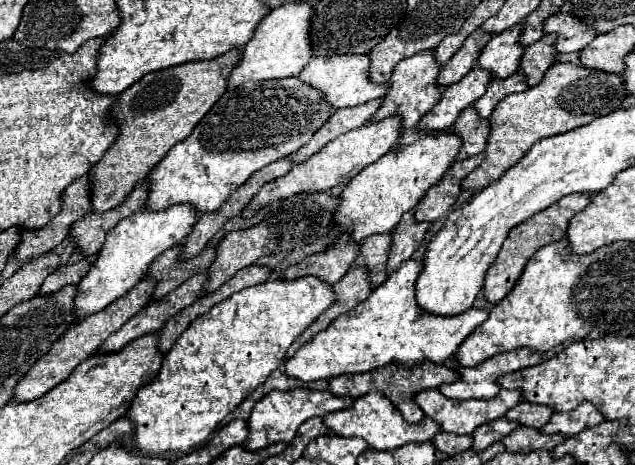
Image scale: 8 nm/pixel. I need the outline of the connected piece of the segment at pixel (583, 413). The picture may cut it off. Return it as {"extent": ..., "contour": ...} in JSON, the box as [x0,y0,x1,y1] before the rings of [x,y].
{"extent":[541,402,605,436],"contour":[[[584,402],[573,412],[557,412],[551,416],[547,426],[541,428],[545,434],[565,434],[565,436],[575,436],[585,428],[601,424],[605,418],[603,414],[590,402]]]}

